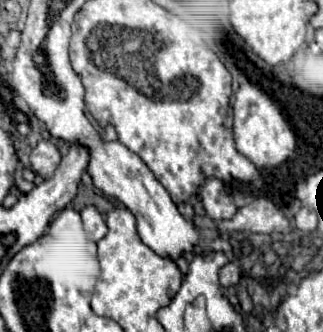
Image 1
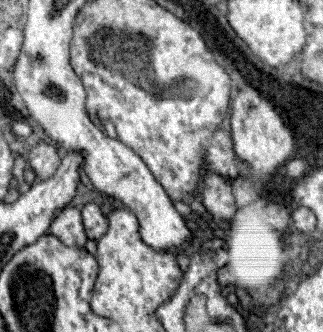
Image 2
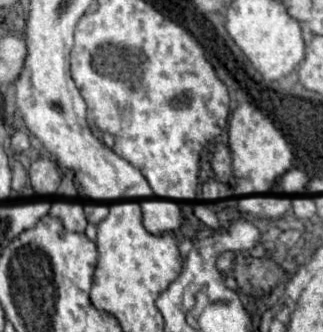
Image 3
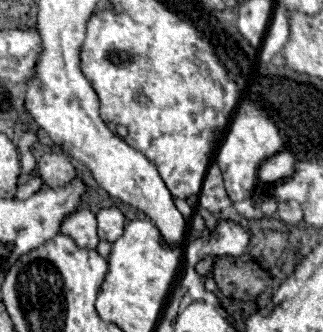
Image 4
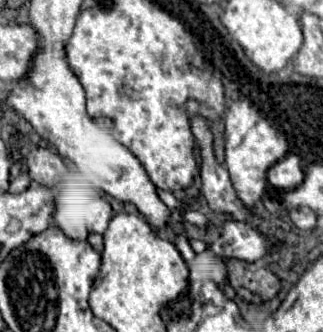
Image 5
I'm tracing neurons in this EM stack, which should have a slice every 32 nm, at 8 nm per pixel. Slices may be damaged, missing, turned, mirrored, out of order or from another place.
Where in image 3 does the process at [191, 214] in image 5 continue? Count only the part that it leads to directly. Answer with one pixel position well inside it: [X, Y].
[208, 217]

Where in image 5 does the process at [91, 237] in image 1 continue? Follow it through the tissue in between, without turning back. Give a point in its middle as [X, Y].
[98, 214]

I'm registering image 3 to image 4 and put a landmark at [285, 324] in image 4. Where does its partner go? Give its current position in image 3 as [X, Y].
[294, 316]

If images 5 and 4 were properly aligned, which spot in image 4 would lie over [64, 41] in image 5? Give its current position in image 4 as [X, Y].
[75, 46]

